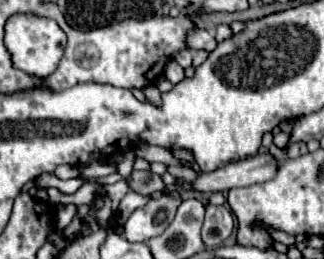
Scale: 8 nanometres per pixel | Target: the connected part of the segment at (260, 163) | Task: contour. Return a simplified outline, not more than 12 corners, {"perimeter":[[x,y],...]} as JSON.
{"perimeter":[[270,153],[200,173],[196,191],[228,191],[274,179]]}

